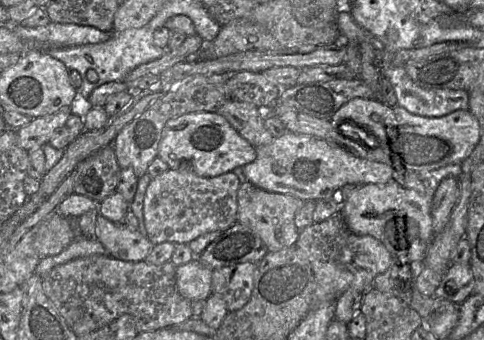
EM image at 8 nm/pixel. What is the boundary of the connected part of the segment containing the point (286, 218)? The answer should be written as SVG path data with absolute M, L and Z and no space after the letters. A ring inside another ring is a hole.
M246 181L239 186L237 193L237 223L256 232L268 251L294 247L299 234L294 216L304 202L291 195L265 191Z

